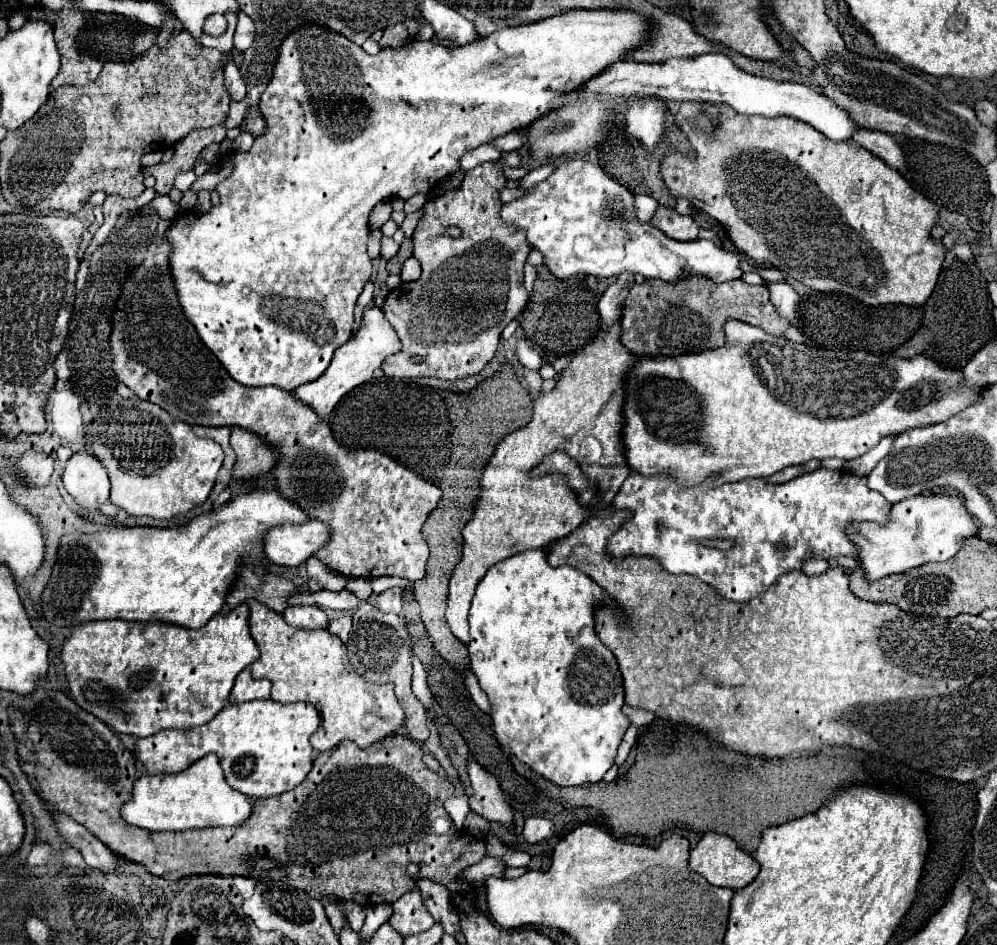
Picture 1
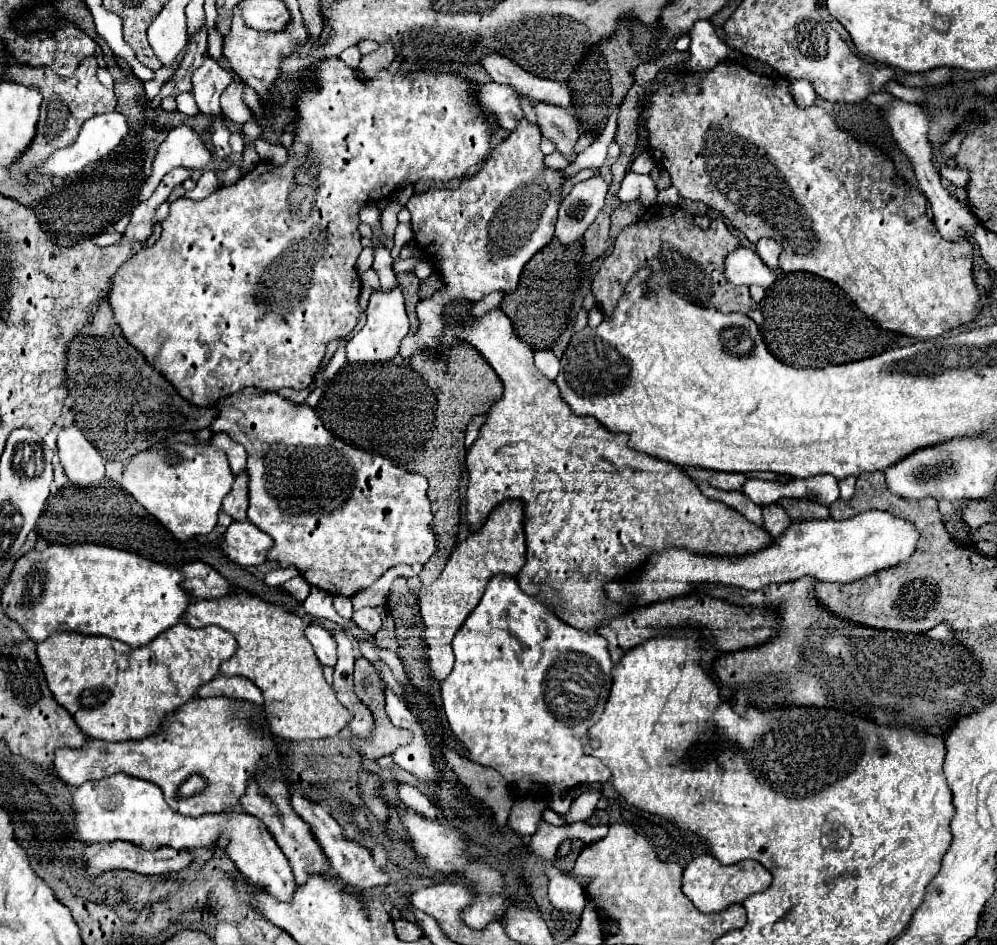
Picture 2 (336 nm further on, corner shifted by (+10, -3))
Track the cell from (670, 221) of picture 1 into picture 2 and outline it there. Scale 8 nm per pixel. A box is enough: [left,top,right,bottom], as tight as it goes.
[534,103,578,159]

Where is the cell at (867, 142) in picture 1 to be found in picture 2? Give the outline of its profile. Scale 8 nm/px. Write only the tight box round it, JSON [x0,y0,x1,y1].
[788,77,816,107]

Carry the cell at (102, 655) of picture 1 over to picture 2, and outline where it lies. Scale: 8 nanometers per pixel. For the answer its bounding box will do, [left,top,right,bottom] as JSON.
[36,623,236,741]

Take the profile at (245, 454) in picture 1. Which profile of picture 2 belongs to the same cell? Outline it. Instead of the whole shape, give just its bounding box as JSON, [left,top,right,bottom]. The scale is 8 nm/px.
[222,473,248,521]

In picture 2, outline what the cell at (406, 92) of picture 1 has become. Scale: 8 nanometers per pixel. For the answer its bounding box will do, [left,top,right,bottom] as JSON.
[112,57,498,407]

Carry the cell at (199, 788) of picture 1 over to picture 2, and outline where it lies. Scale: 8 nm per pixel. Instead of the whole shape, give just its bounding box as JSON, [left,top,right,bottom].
[70,773,296,901]

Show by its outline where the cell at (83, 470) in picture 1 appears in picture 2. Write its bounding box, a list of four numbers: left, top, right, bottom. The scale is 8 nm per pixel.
[58,425,104,487]

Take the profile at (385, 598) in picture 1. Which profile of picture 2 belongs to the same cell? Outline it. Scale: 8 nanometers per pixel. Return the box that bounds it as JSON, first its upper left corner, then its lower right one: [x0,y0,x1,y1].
[352,607,382,633]

